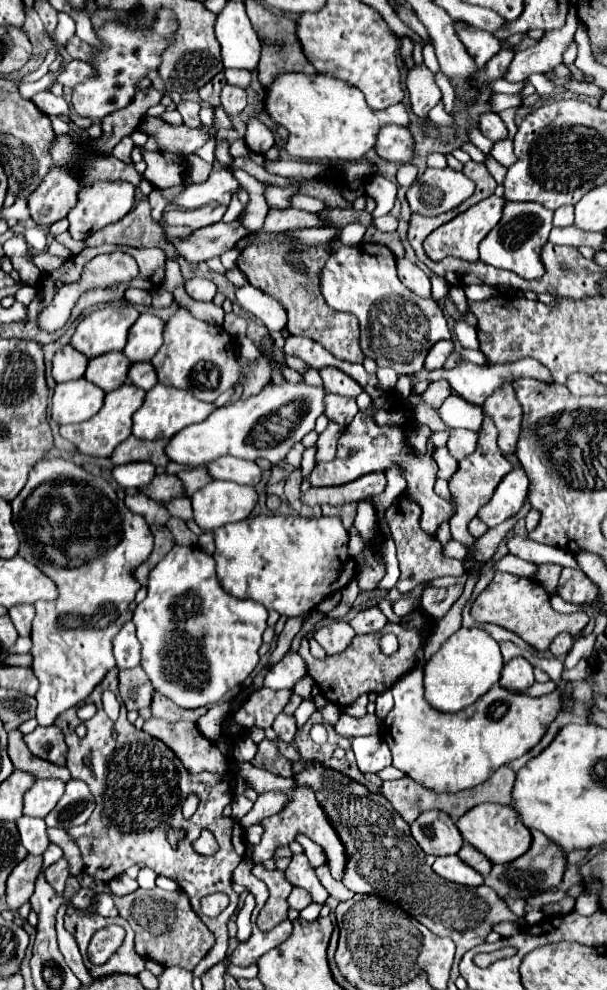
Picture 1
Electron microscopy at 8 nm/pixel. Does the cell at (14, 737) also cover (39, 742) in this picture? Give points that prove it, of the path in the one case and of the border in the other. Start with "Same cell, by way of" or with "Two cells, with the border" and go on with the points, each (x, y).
Two cells, with the border (24, 735), (24, 741), (28, 749), (36, 757), (56, 765), (65, 766)

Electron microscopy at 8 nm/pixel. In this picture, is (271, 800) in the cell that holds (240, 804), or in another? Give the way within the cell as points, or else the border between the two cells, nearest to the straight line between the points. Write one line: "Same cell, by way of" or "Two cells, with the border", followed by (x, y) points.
Two cells, with the border (239, 821), (250, 811), (250, 809), (252, 809), (252, 807), (254, 807), (254, 802)

